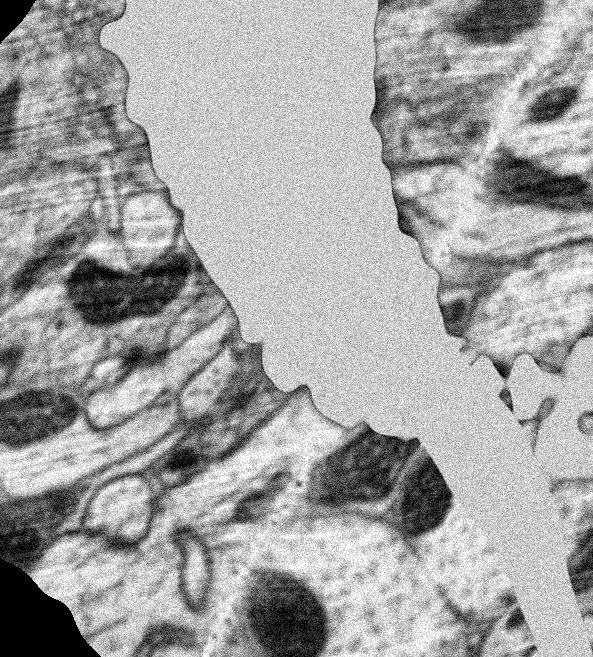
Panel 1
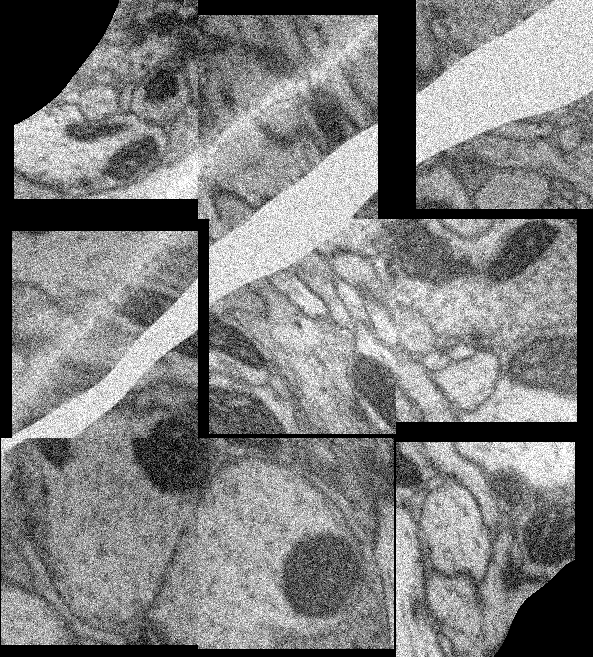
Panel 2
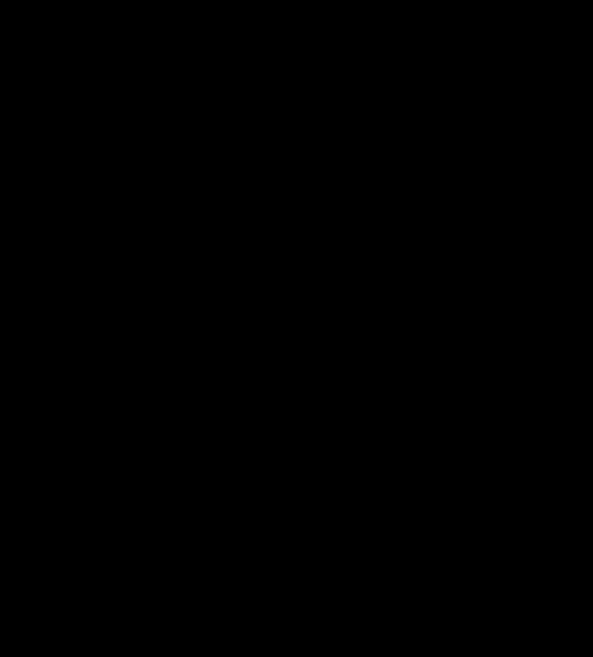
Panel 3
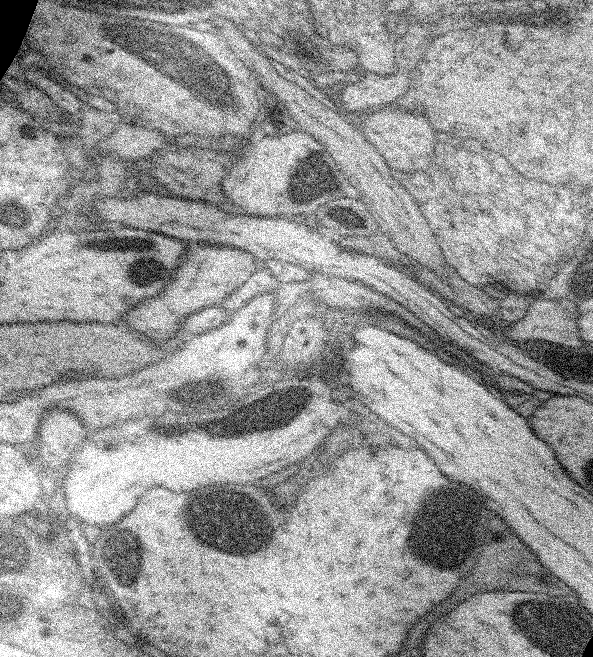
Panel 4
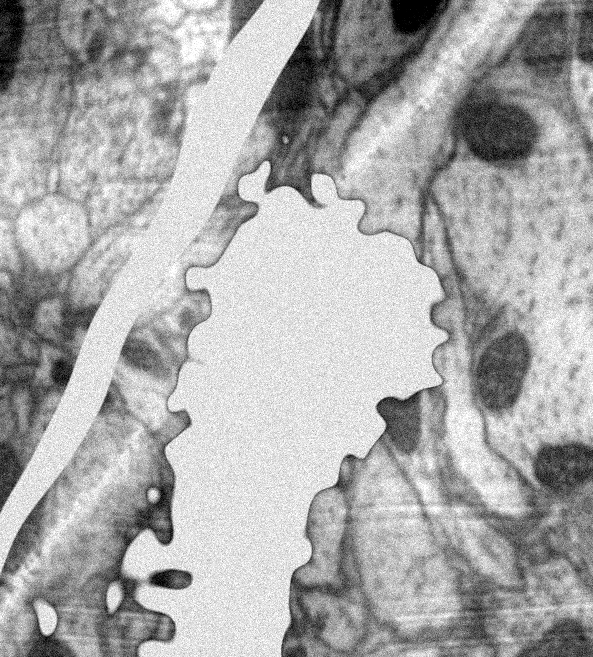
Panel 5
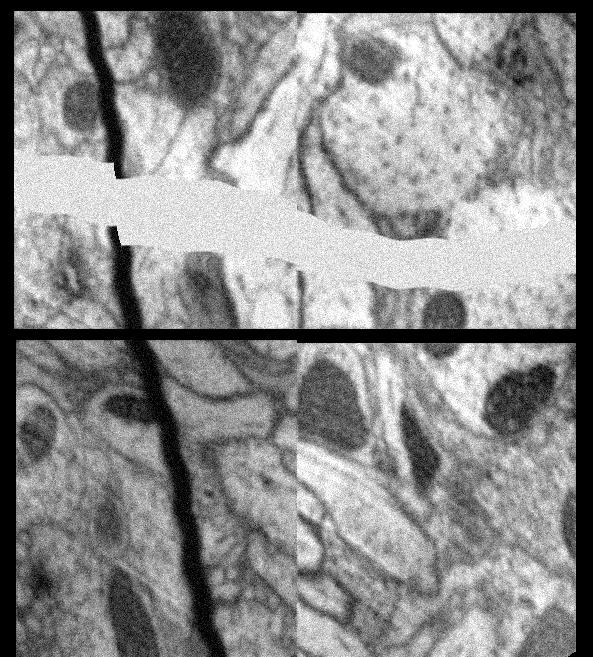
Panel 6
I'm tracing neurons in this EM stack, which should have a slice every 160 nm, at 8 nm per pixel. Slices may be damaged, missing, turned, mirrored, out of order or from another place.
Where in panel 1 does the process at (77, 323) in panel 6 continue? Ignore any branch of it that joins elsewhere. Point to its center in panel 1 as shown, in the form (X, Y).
(147, 226)

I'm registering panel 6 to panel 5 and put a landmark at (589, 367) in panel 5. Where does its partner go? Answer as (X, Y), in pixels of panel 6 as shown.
(534, 298)

